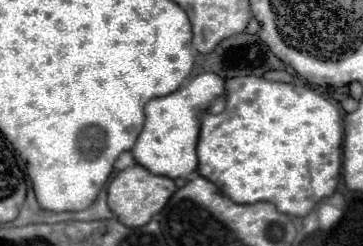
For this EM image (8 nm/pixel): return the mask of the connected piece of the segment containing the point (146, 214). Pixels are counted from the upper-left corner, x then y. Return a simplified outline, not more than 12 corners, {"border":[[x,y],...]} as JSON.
{"border":[[140,164],[114,176],[108,208],[144,226],[176,192],[174,180]]}

